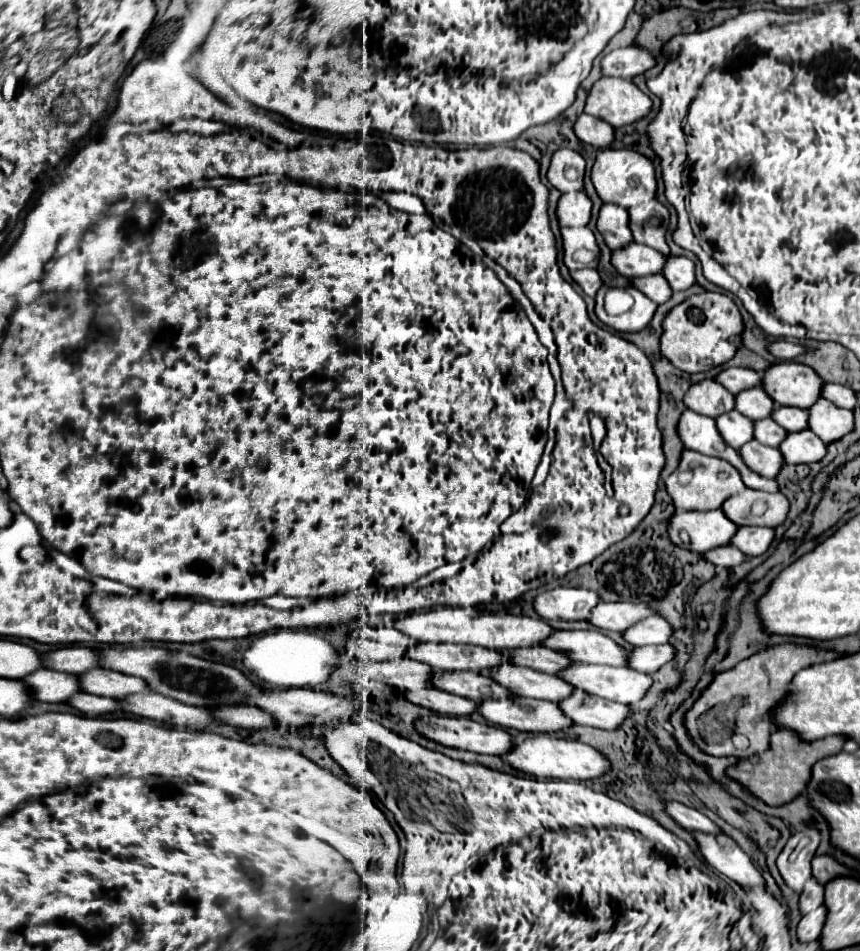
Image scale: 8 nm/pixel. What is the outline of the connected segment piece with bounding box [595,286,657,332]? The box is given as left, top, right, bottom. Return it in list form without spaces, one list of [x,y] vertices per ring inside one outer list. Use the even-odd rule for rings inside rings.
[[[603,286],[595,296],[595,314],[605,326],[609,326],[617,332],[637,332],[637,330],[643,330],[649,324],[649,318],[653,318],[653,310],[657,308],[657,304],[635,288],[627,288],[627,292],[633,296],[635,304],[625,314],[619,314],[619,316],[607,314],[605,308],[603,308],[605,292],[607,292],[607,288]]]

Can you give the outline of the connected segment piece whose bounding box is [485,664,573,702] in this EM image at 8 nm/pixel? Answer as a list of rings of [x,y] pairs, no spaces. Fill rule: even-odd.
[[[509,664],[495,666],[485,674],[519,698],[539,698],[559,702],[561,698],[567,698],[573,692],[573,686],[565,686],[565,682],[561,682],[557,676],[521,666],[509,666]]]

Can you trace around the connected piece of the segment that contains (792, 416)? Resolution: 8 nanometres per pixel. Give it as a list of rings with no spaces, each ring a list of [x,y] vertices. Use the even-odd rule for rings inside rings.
[[[775,406],[771,418],[789,432],[801,432],[807,428],[807,410],[795,406]]]

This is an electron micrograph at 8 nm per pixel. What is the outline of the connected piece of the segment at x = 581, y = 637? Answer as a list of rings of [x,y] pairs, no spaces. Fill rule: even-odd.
[[[553,630],[541,646],[567,654],[573,662],[625,666],[625,650],[597,630]]]

